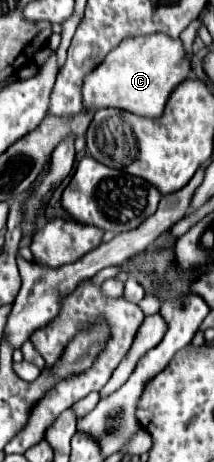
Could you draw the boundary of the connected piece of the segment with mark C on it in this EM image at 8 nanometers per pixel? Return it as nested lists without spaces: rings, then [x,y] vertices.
[[[163,32],[133,36],[123,40],[117,50],[109,52],[109,56],[85,78],[83,106],[93,110],[113,106],[131,110],[141,116],[157,118],[163,114],[163,108],[175,86],[189,76],[191,60],[187,58],[181,38],[171,38]]]

